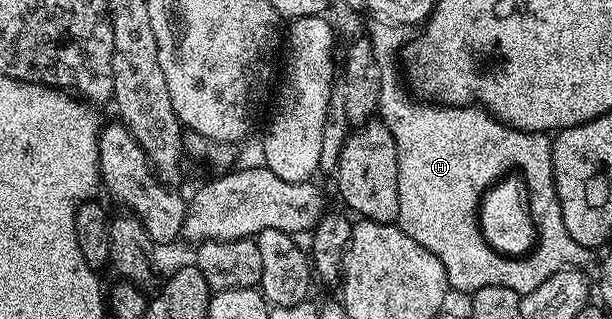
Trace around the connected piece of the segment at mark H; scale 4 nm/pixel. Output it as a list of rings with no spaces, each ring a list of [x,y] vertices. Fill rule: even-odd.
[[[374,18],[367,24],[366,30],[365,33],[374,46],[376,60],[382,69],[377,117],[388,128],[388,132],[392,132],[392,140],[396,140],[398,191],[400,192],[397,225],[401,226],[408,236],[416,239],[421,246],[428,248],[428,252],[432,252],[432,256],[436,256],[440,264],[444,264],[449,289],[473,292],[485,286],[500,284],[500,288],[512,288],[512,292],[523,295],[540,288],[542,281],[556,272],[567,268],[586,268],[592,254],[591,247],[576,244],[576,240],[572,240],[572,236],[568,236],[564,228],[564,216],[560,212],[558,193],[554,187],[551,135],[546,132],[518,130],[514,126],[508,126],[477,104],[444,106],[423,104],[415,100],[408,93],[400,77],[399,67],[398,70],[394,67],[397,62],[399,65],[400,55],[408,42],[407,27],[394,26],[390,22],[381,22]],[[507,167],[521,168],[525,171],[526,183],[530,189],[530,207],[534,213],[536,241],[532,257],[526,258],[526,262],[506,262],[503,258],[498,258],[498,254],[490,254],[490,250],[482,246],[482,238],[478,238],[478,230],[474,230],[476,204],[480,202],[482,186],[487,186],[490,178],[494,178],[494,174],[502,174],[502,170],[507,170]]]

